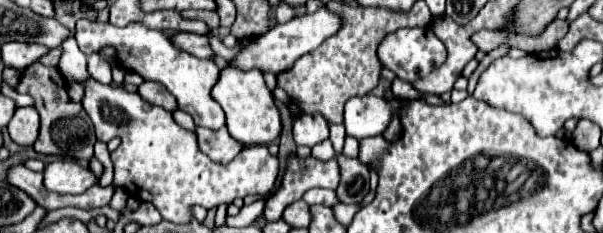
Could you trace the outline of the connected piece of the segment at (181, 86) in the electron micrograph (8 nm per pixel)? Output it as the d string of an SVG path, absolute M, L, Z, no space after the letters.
M78 20L74 38L84 54L100 52L106 46L114 46L116 50L116 64L140 74L144 80L160 82L172 96L176 96L180 110L188 112L198 126L206 126L212 130L222 128L222 108L212 100L210 88L216 84L220 70L212 60L200 60L178 46L172 44L172 38L168 32L152 30L140 22L132 22L124 28L116 28L110 22L102 24L98 20Z

